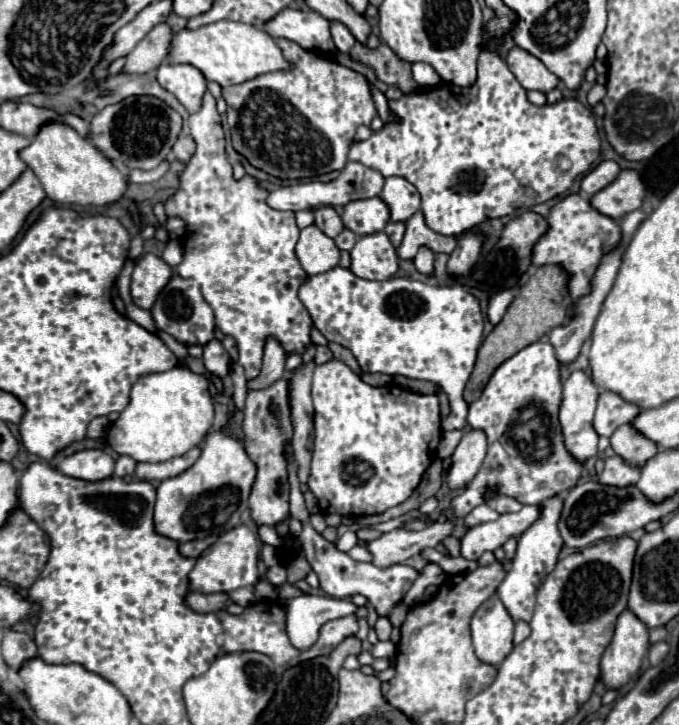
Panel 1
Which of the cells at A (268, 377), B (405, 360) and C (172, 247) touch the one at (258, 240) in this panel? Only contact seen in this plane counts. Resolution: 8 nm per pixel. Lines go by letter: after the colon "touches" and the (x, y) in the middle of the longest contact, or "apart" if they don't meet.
A: touches (263, 354)
B: touches (302, 302)
C: touches (182, 254)

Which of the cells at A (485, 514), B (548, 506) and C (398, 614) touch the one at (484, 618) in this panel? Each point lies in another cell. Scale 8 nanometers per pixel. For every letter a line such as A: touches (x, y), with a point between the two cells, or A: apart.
A: apart
B: touches (505, 607)
C: apart

